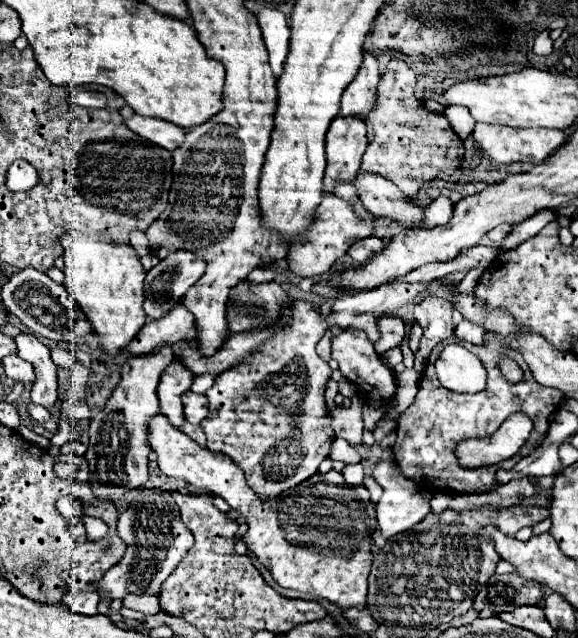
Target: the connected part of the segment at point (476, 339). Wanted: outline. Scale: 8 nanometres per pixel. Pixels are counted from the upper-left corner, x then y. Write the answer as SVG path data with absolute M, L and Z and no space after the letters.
M463 319L457 327L455 327L455 337L459 341L469 341L469 343L475 343L475 345L481 345L483 343L483 333L481 327L477 327L477 323L469 323L467 319Z

